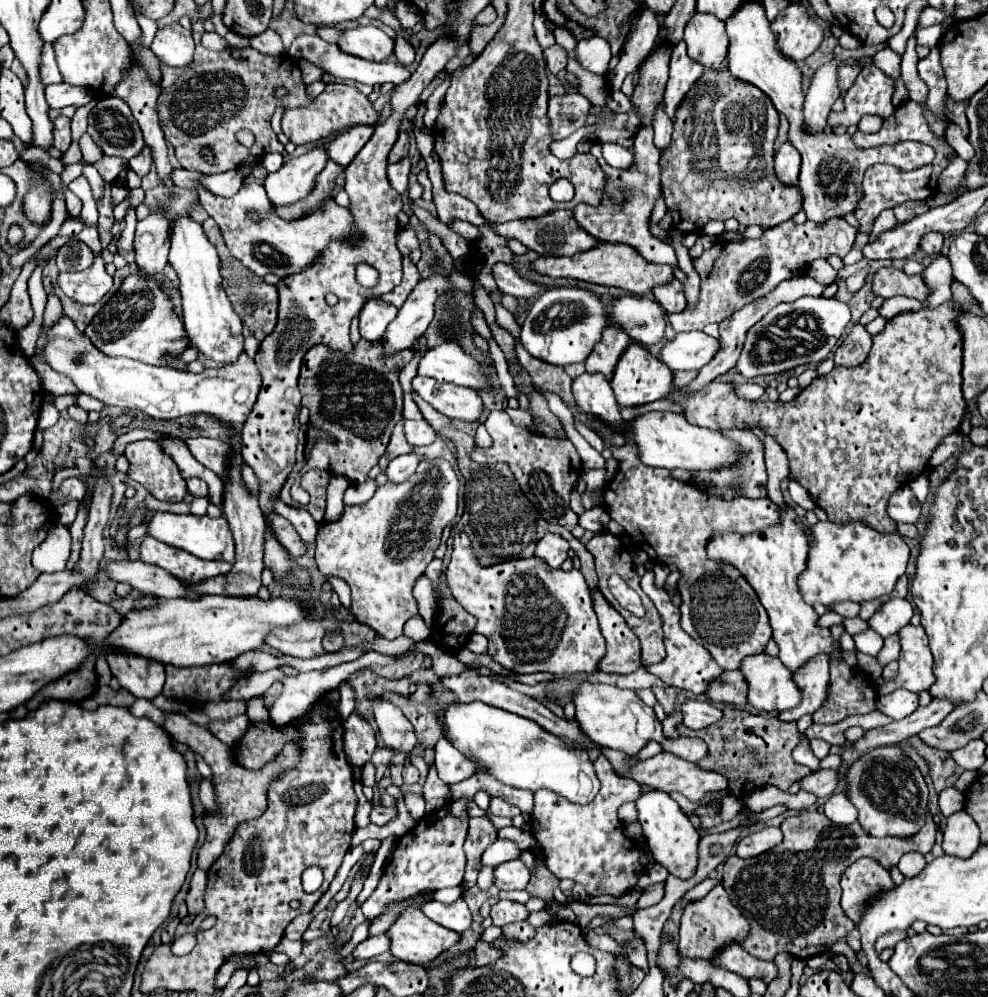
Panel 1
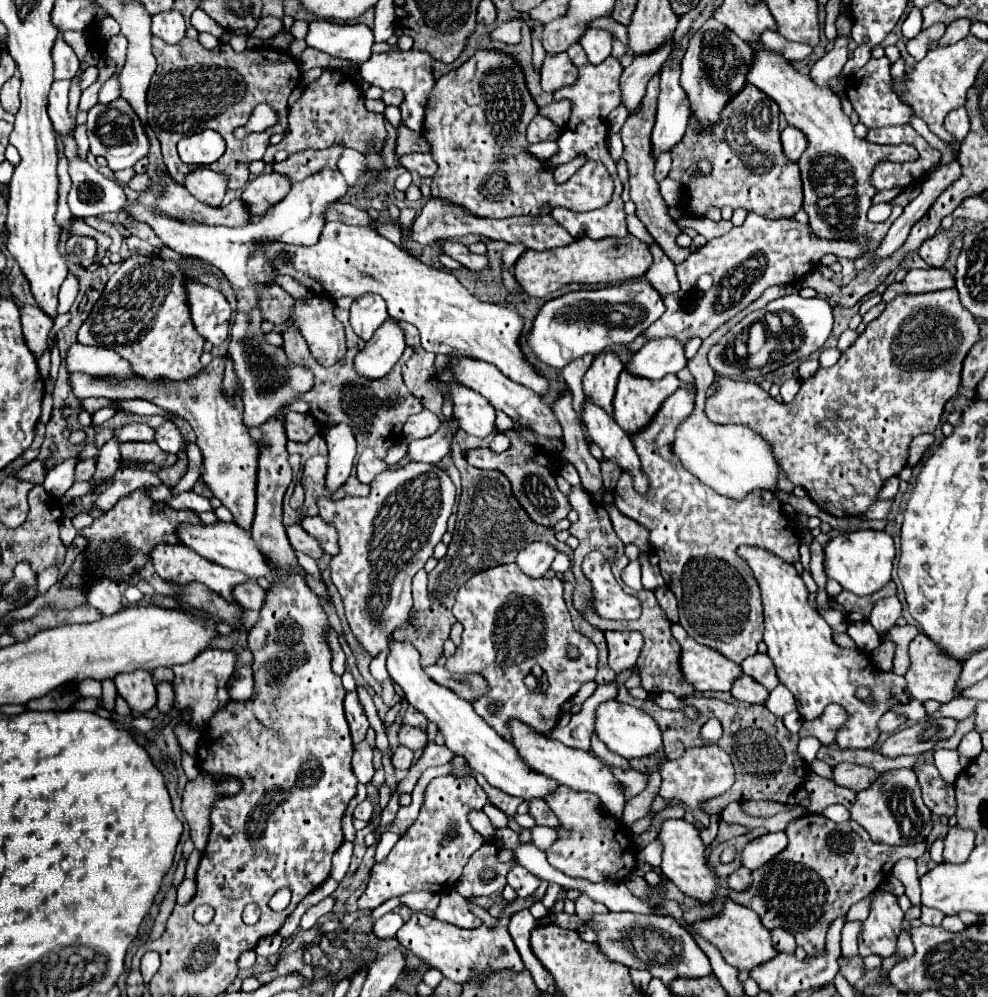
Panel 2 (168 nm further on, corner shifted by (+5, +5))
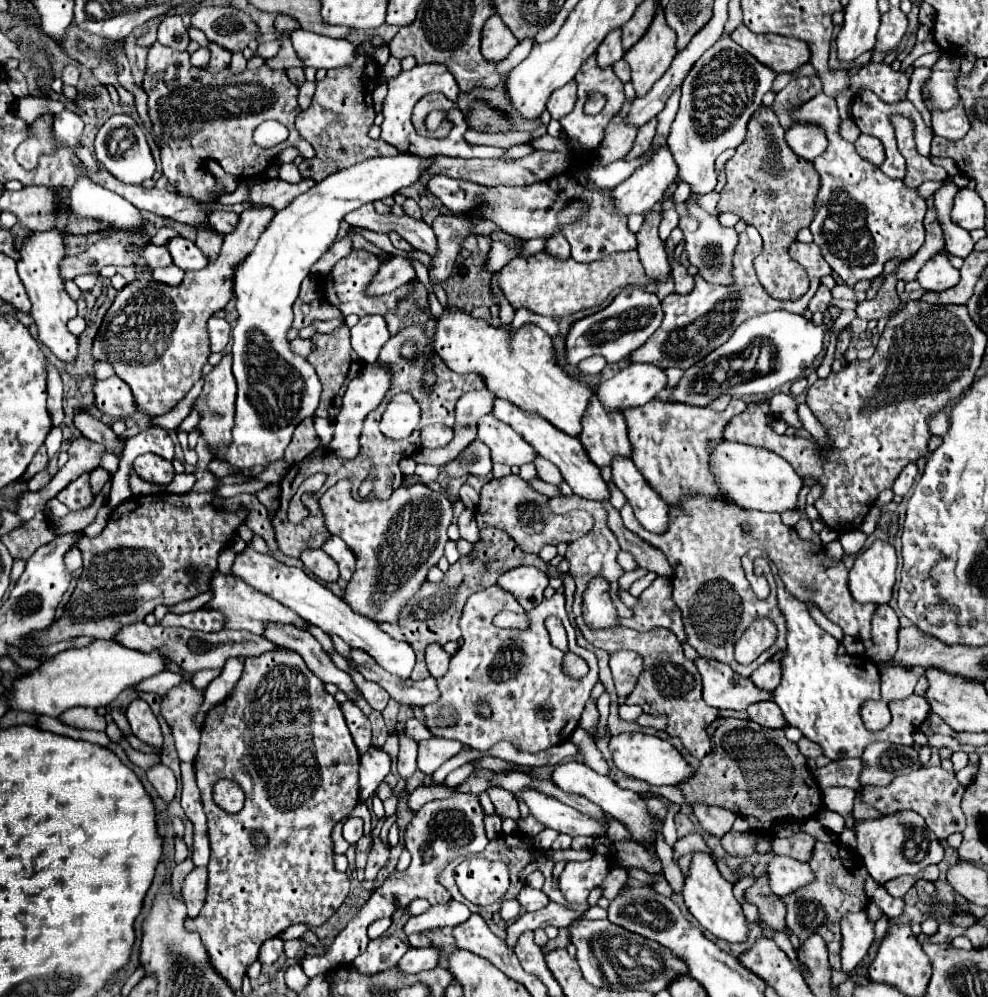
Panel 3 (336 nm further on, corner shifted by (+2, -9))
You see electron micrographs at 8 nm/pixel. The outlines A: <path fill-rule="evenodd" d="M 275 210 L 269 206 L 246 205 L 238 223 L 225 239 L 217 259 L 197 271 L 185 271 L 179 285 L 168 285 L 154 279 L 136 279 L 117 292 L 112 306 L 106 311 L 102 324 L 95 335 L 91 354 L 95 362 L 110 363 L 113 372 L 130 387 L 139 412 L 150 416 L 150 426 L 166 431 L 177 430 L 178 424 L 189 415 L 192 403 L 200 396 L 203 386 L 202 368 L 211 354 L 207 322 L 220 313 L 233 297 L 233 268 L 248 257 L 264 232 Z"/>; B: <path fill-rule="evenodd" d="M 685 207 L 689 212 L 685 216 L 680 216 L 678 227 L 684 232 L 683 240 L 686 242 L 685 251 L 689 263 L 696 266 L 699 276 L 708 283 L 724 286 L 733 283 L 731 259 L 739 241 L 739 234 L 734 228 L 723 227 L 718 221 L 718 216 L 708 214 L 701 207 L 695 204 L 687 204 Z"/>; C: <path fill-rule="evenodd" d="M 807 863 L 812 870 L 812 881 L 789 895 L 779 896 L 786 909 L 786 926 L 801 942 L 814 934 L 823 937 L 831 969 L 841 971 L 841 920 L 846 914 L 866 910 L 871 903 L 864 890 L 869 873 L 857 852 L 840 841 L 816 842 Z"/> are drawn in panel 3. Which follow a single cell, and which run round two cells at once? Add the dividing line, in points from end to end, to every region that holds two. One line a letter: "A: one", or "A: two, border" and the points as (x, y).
A: two, border (202, 378), (189, 389), (183, 399), (169, 410), (162, 414), (150, 416)
B: one
C: one

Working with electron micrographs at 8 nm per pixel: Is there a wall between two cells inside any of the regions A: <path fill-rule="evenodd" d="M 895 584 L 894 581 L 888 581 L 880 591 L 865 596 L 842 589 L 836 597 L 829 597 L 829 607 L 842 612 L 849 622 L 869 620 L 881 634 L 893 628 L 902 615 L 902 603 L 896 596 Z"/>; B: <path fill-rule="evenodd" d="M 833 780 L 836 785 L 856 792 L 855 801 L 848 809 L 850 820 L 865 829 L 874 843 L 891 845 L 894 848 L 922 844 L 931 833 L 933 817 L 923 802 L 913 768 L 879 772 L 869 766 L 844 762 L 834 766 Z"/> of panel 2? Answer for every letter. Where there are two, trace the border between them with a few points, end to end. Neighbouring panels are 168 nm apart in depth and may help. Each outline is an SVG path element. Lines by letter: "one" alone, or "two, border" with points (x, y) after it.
A: two, border (895, 595), (881, 598), (870, 610), (868, 619)
B: two, border (882, 772), (879, 778), (870, 786), (856, 793)

